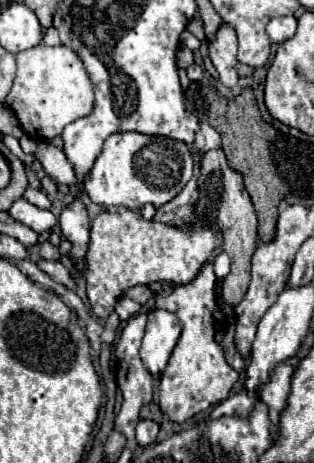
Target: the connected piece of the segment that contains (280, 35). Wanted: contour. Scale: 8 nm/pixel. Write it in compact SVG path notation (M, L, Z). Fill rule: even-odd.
M281 16L281 18L273 18L267 24L267 36L271 38L271 42L285 42L289 40L297 30L297 20L293 16Z

